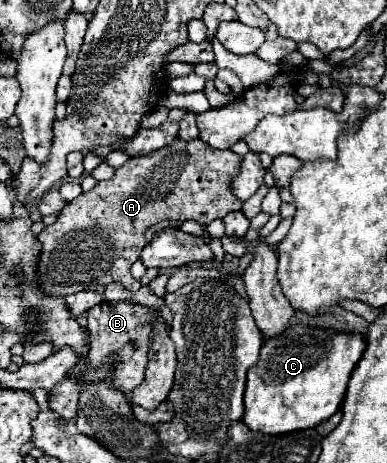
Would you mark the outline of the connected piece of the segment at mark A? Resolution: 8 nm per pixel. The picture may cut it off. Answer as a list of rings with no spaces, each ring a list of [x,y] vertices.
[[[200,137],[192,141],[176,139],[170,145],[136,159],[128,159],[122,167],[116,169],[114,177],[108,181],[96,183],[88,193],[82,193],[74,201],[66,203],[56,223],[44,227],[38,235],[42,245],[38,257],[38,287],[46,297],[64,297],[68,293],[80,293],[84,289],[100,289],[108,283],[122,283],[128,291],[138,291],[140,281],[132,279],[130,267],[138,260],[144,243],[144,231],[162,221],[162,219],[194,219],[202,225],[208,225],[212,219],[222,219],[230,211],[240,211],[242,201],[232,193],[232,181],[240,173],[242,155],[232,149],[214,149],[204,143]]]

